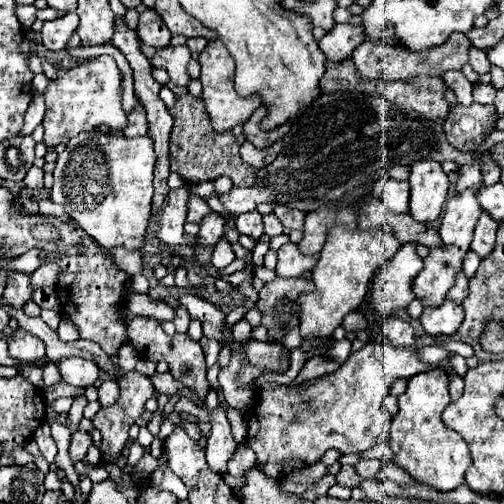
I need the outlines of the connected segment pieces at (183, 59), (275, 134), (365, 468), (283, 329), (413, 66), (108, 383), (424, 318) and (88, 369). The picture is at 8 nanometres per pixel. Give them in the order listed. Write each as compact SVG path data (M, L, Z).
M165 46L159 48L159 52L149 60L155 68L165 68L171 76L171 82L179 84L179 86L187 86L189 84L189 76L187 76L187 62L191 60L191 52L187 46Z
M259 106L259 108L253 112L253 116L243 124L243 134L245 134L247 142L251 142L255 148L269 148L273 142L281 140L281 138L289 132L289 126L291 126L291 124L285 124L285 126L275 128L275 130L271 130L271 132L263 132L263 130L259 128L259 122L261 122L261 118L263 118L265 114L267 114L265 106Z
M361 460L355 468L361 480L369 480L369 478L375 478L377 472L381 470L381 460Z
M275 278L259 290L257 308L261 308L261 324L267 328L269 342L279 342L299 326L297 296L313 292L313 282L305 278Z
M453 33L445 43L433 48L425 49L427 52L409 52L395 42L371 42L365 40L353 52L353 64L361 78L365 80L409 80L413 76L443 76L449 70L461 70L463 64L469 62L469 40L463 33Z
M105 380L99 386L99 404L101 408L107 408L111 404L115 404L119 398L119 384L115 380Z
M445 300L439 308L425 308L421 314L421 326L429 336L451 336L463 322L463 308Z
M63 358L57 362L57 370L63 376L63 382L77 388L93 386L95 380L99 378L97 364L83 358Z

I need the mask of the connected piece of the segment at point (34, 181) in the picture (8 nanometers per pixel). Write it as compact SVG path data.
M33 166L29 172L27 172L27 176L25 176L25 186L27 188L37 188L37 190L43 190L43 170L41 168L37 168L37 166Z

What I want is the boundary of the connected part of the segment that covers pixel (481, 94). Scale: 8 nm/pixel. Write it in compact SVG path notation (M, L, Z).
M475 84L473 88L473 100L479 104L493 104L495 100L495 88L491 84Z

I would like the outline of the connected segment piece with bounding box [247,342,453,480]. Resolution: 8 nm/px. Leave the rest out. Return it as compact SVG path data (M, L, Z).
M369 342L359 352L353 352L349 360L341 364L341 368L335 374L309 380L307 384L301 384L295 388L291 386L271 388L269 384L263 386L261 388L261 414L257 416L257 410L255 414L249 414L251 422L247 424L247 438L249 438L247 442L257 454L257 468L265 472L267 476L279 480L283 474L289 474L297 468L317 462L329 448L335 448L341 454L357 454L357 452L365 452L377 446L379 442L383 442L383 436L389 436L393 416L382 409L382 405L385 394L391 392L393 382L399 378L409 380L411 376L425 372L425 370L433 370L433 368L441 368L449 376L453 372L453 366L447 360L437 362L437 364L427 364L419 360L415 348L409 350L409 348L395 348L395 346L381 344L381 342Z

